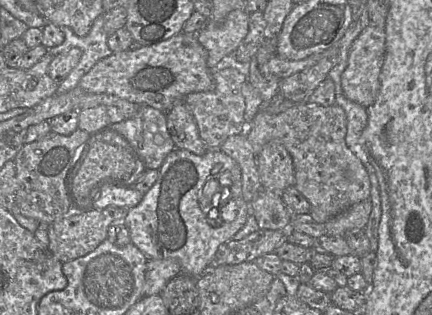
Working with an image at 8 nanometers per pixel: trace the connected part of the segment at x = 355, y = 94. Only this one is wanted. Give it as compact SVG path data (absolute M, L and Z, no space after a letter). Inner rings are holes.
M369 21L369 24L353 41L349 49L347 66L341 76L345 97L366 108L375 102L380 89L380 73L386 52L385 26L386 23L376 24Z

